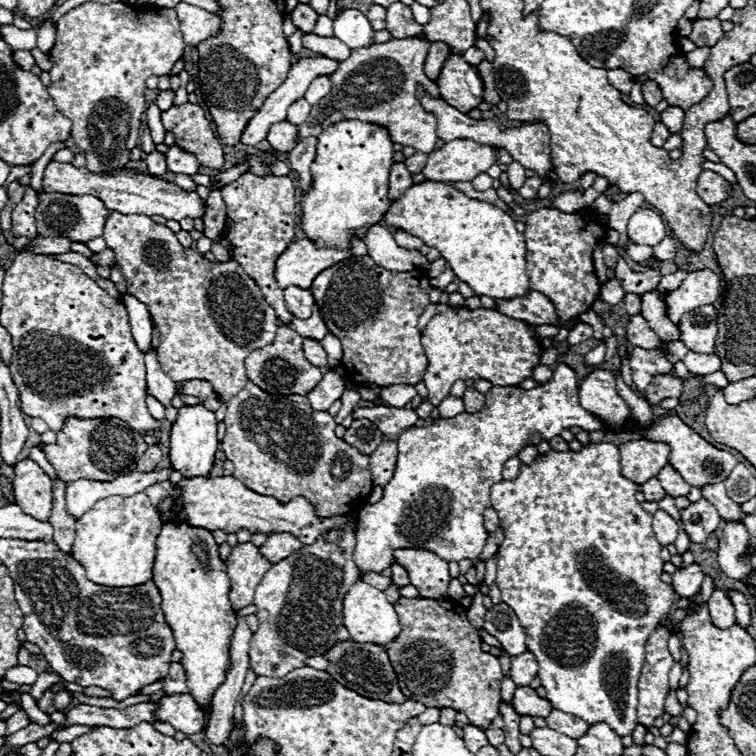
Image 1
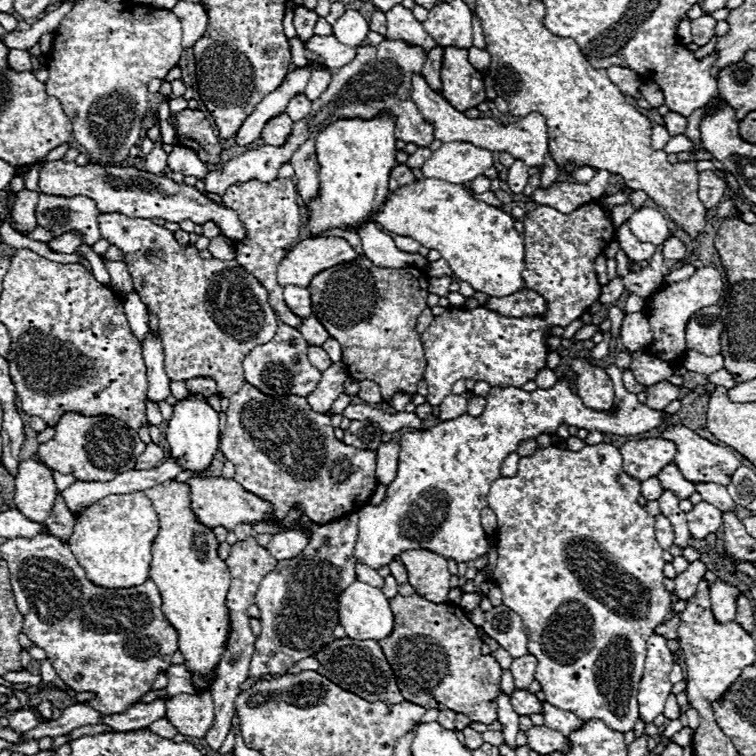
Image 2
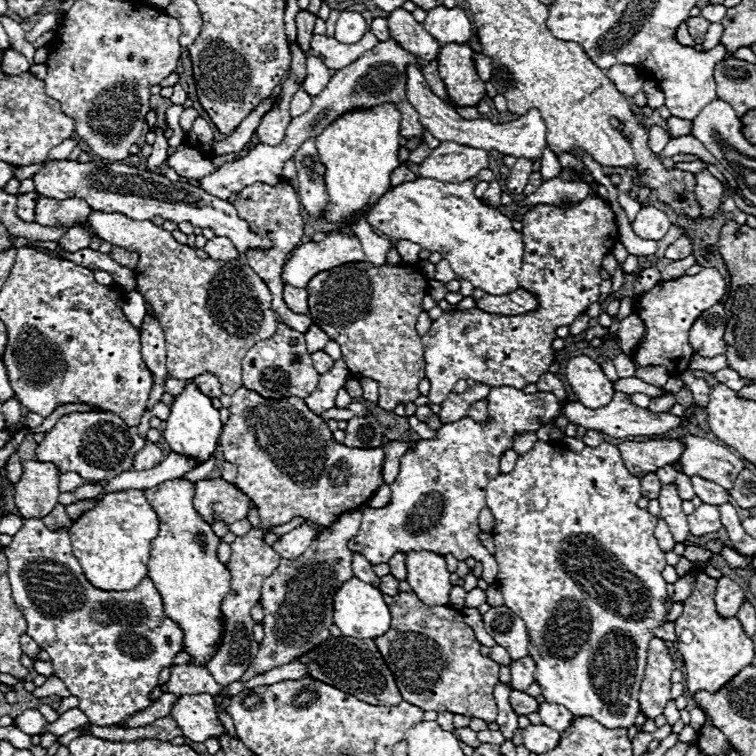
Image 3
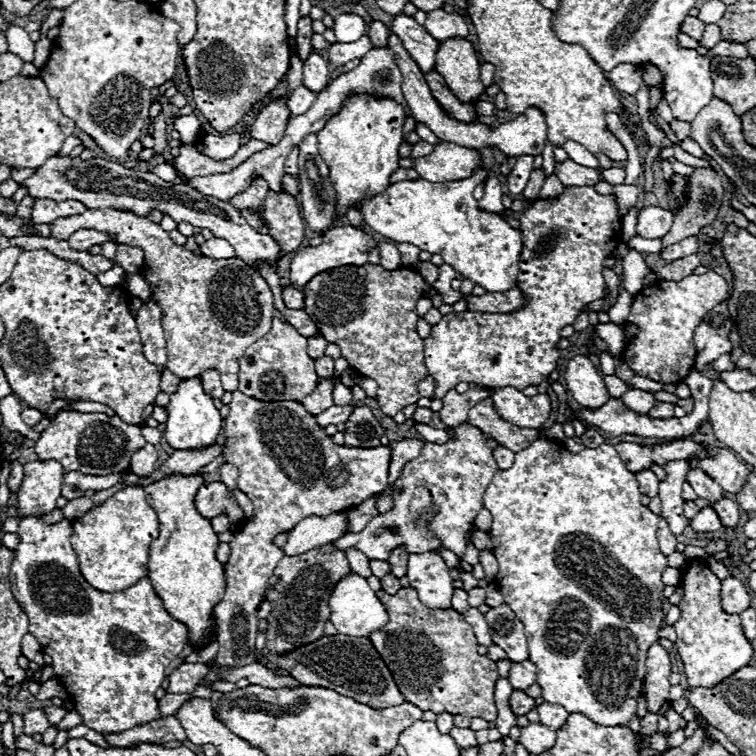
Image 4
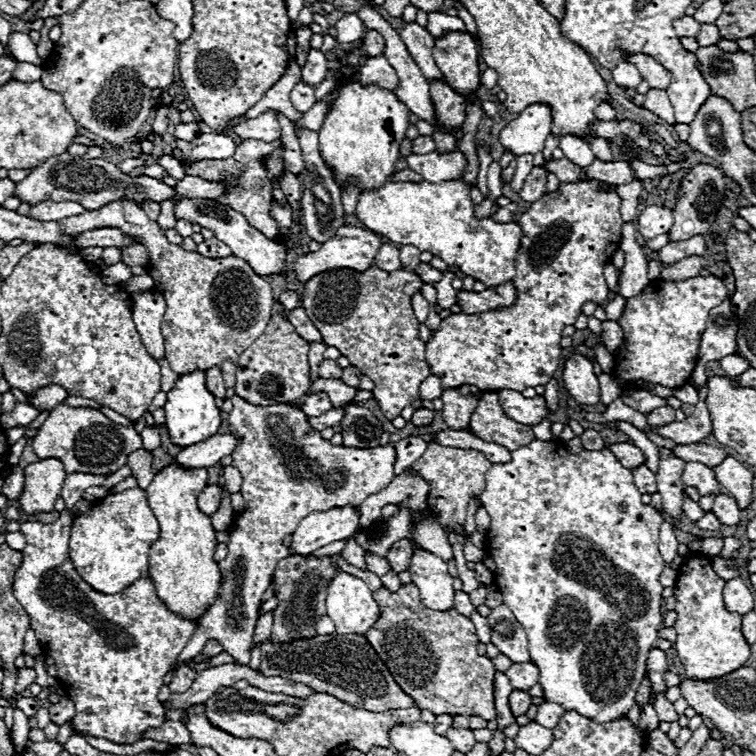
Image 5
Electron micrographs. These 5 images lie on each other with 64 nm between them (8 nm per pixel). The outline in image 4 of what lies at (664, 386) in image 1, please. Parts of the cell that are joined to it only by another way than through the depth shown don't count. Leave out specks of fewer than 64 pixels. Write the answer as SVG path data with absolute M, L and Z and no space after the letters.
M656 402L656 406L650 408L652 418L670 418L674 416L674 406L670 402Z

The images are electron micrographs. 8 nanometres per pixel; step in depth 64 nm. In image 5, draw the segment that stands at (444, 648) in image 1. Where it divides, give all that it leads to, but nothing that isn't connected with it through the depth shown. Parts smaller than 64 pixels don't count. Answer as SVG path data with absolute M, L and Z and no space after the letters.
M414 584L400 586L398 592L380 588L374 592L380 602L380 622L368 630L366 640L384 660L398 686L416 706L432 714L466 714L484 720L496 718L494 708L494 674L490 658L476 652L478 636L474 624L456 610L430 610L420 602Z

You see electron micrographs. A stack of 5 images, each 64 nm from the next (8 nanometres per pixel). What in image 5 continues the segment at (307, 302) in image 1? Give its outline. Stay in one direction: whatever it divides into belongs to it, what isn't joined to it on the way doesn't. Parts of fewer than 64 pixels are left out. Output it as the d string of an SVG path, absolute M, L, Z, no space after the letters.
M284 290L280 294L280 304L286 308L286 310L294 310L294 308L300 308L302 302L298 298L298 294L294 290Z

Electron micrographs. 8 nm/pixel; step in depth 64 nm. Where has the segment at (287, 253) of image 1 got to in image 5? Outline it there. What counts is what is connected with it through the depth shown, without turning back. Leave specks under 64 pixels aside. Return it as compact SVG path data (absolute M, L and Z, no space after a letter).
M342 226L342 228L336 230L336 234L330 240L326 240L320 246L320 250L308 252L308 254L302 254L302 256L296 258L296 262L294 262L294 276L300 282L308 282L314 274L320 274L320 272L330 270L330 268L366 270L368 266L374 264L374 256L378 254L380 246L382 246L382 240L374 232L362 230L362 228L356 228L356 226Z

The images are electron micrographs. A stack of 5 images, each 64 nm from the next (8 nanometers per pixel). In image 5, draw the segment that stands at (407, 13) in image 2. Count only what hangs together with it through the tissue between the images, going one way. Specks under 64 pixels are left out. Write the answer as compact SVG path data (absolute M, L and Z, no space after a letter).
M402 22L398 32L400 32L400 38L406 44L408 52L412 54L412 58L420 66L422 74L428 80L430 78L442 78L444 80L438 66L434 64L434 52L432 52L434 50L434 38L432 38L432 34L416 22Z

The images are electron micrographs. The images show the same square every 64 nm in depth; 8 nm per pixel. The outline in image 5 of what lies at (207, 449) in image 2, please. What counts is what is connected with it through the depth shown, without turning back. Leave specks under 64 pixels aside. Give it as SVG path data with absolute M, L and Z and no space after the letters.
M192 372L188 376L180 376L174 390L168 392L168 402L164 404L166 412L166 428L172 444L176 446L192 446L196 442L204 442L210 436L218 434L222 414L216 408L216 398L208 392L204 372Z

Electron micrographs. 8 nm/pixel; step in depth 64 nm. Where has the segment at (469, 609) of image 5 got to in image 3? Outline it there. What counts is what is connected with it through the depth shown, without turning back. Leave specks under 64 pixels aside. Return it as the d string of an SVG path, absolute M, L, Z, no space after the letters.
M454 586L450 590L450 606L456 606L456 610L464 608L464 598L466 598L466 590L462 586Z

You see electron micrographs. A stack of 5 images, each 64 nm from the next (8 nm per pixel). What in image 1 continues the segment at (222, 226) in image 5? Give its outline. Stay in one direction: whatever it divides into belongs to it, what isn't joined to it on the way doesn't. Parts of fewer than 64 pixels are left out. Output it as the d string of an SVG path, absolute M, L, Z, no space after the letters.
M50 162L44 170L44 192L62 192L62 194L94 194L100 198L112 212L120 214L160 214L166 220L182 220L182 218L202 218L206 212L204 200L196 192L184 192L176 184L164 182L156 176L144 176L130 168L118 170L114 174L92 174L86 168L74 168L72 164Z

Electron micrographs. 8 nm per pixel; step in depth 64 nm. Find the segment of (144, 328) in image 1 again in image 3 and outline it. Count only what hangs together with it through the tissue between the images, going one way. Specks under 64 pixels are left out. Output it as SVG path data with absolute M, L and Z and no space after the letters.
M132 290L126 294L126 304L124 304L124 314L128 320L134 322L134 326L138 328L138 332L142 330L142 322L144 322L144 316L146 316L146 302L142 298L140 292Z

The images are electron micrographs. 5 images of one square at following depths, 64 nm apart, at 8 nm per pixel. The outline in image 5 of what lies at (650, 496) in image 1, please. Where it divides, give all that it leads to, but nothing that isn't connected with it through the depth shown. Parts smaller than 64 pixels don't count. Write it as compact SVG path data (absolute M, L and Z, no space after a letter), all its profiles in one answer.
M638 466L632 474L636 478L636 488L642 494L654 494L656 492L656 474L654 472L650 472L646 466Z

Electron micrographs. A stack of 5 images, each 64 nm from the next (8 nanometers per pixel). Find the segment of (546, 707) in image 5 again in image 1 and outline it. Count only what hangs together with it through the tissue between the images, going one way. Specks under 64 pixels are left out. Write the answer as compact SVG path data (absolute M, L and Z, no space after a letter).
M552 710L552 714L546 718L546 722L548 722L548 728L552 728L560 734L566 734L570 738L580 738L590 728L590 724L584 722L582 718L576 718L572 714L566 714L566 712L560 712L560 710Z

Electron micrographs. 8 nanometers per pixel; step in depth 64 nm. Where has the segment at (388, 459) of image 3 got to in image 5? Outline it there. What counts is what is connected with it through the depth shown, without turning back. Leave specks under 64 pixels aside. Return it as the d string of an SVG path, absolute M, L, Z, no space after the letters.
M408 436L408 438L400 440L400 442L396 442L394 446L396 446L394 474L398 476L398 474L402 474L412 462L416 462L416 460L424 454L424 450L426 450L428 444L426 444L422 438L418 438L418 436Z

